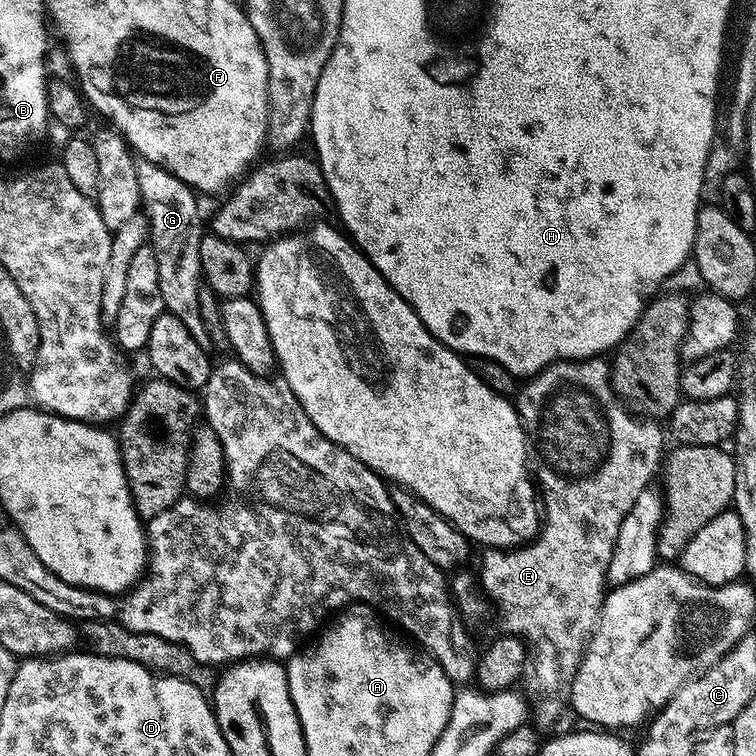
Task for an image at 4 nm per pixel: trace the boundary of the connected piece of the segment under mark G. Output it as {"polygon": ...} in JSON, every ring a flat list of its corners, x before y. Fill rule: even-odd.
{"polygon":[[137,159,136,173,138,174,142,212,148,221,148,240,154,250,154,258,158,258,158,287,162,290,167,315,178,318,178,322,182,322,182,326,186,326,186,330,194,334,194,342,207,345,209,343,208,334,198,312,198,294,202,285,198,250,202,229,200,229,200,204,196,201,197,193,172,172,168,172,162,166,149,160]]}

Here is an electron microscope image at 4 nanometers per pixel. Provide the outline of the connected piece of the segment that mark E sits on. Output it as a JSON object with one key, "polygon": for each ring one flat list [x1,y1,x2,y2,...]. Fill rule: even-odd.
{"polygon":[[590,356,586,360,558,360,555,364,546,366,541,372,527,381,528,384,519,389,514,403,520,419,524,421,524,430,528,433,531,443,540,451,540,465,535,465,534,476,538,481,538,488,544,491,544,512,540,531,535,540,521,544,518,548,484,548,480,556,480,572,478,582,486,593,487,599,494,602,494,608,500,611,500,624,505,633,519,636,530,649,530,676,532,672,532,688,536,691,536,704,534,700,534,716,537,716,544,724,552,724,560,716,560,711,566,708,572,694,572,683,576,672,580,668,580,660,584,657,584,650,588,646,588,640,600,620,600,612,604,609,604,598,608,583,608,567,610,558,614,554,614,542,618,538,618,530,630,514,634,502,638,502,638,494,642,494,644,488,653,483,652,475,659,473,662,468,662,457,665,455,664,432,659,428,657,421,652,418,641,419,631,407,626,406,625,401,618,395,613,382,612,370,607,359]]}

